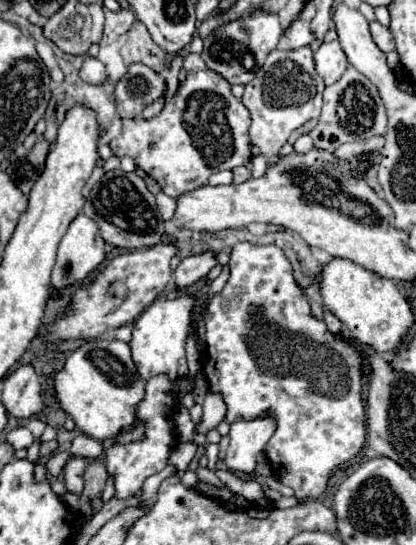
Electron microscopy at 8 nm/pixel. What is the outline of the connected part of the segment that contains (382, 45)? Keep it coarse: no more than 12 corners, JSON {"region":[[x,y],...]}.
{"region":[[371,21],[371,35],[383,53],[395,49],[393,35],[379,21]]}

